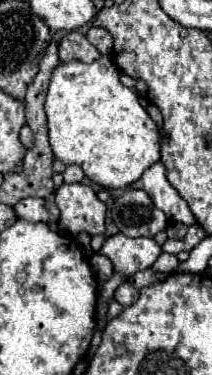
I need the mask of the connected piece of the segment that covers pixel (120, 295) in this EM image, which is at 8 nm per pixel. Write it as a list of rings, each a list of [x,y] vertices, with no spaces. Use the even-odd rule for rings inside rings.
[[[123,282],[117,290],[115,290],[115,300],[121,304],[121,306],[129,306],[133,304],[133,300],[137,300],[137,290],[129,284],[129,282]]]

